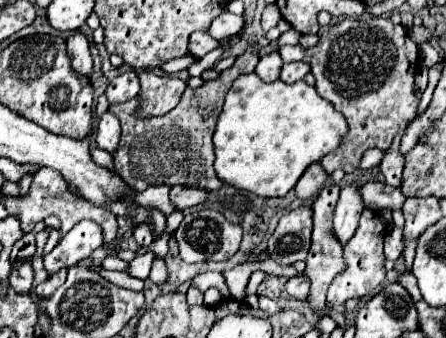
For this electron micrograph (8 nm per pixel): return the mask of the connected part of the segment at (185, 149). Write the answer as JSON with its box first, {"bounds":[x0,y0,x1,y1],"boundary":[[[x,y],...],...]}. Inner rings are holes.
{"bounds":[110,51,258,191],"boundary":[[[246,51],[238,55],[234,65],[222,71],[218,79],[204,81],[204,85],[200,85],[198,89],[188,87],[180,103],[164,117],[138,117],[134,113],[134,109],[138,109],[138,97],[126,103],[110,105],[110,113],[114,113],[122,125],[122,137],[113,155],[118,175],[138,191],[144,191],[150,185],[186,185],[208,191],[220,189],[224,181],[220,181],[218,175],[214,173],[214,147],[212,147],[216,121],[232,83],[240,75],[254,73],[256,65],[258,65],[256,53]]]}

